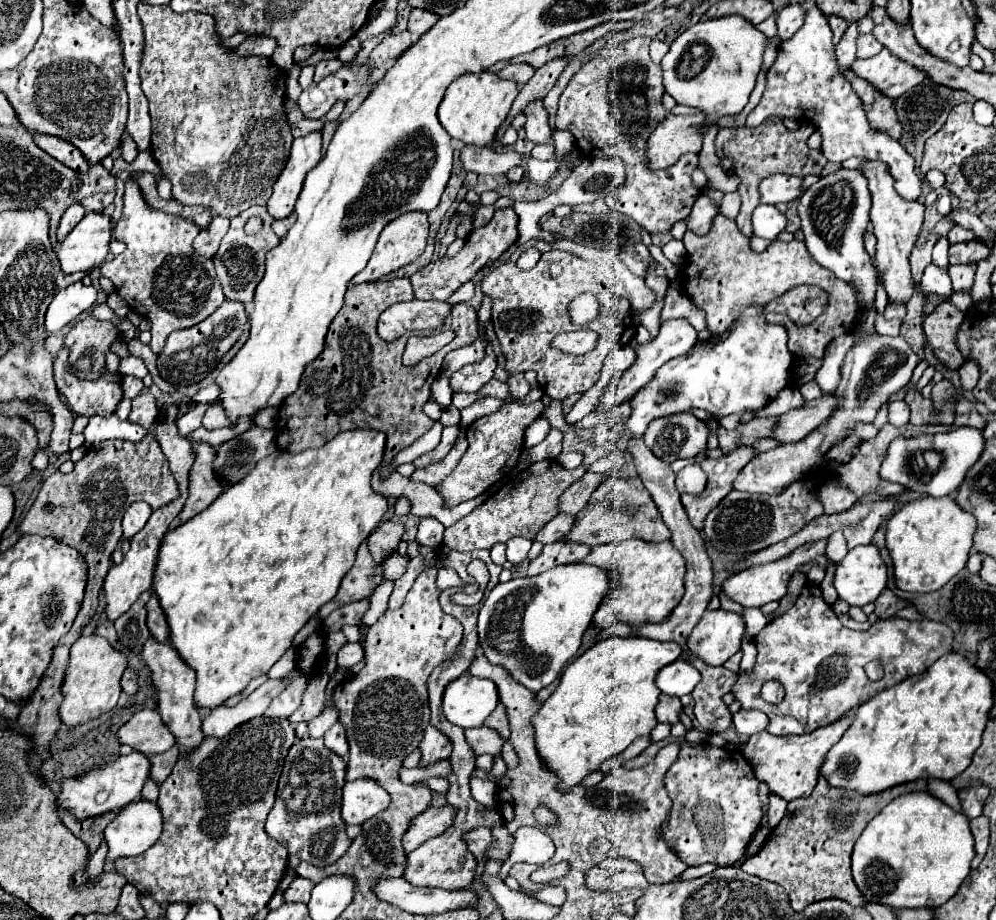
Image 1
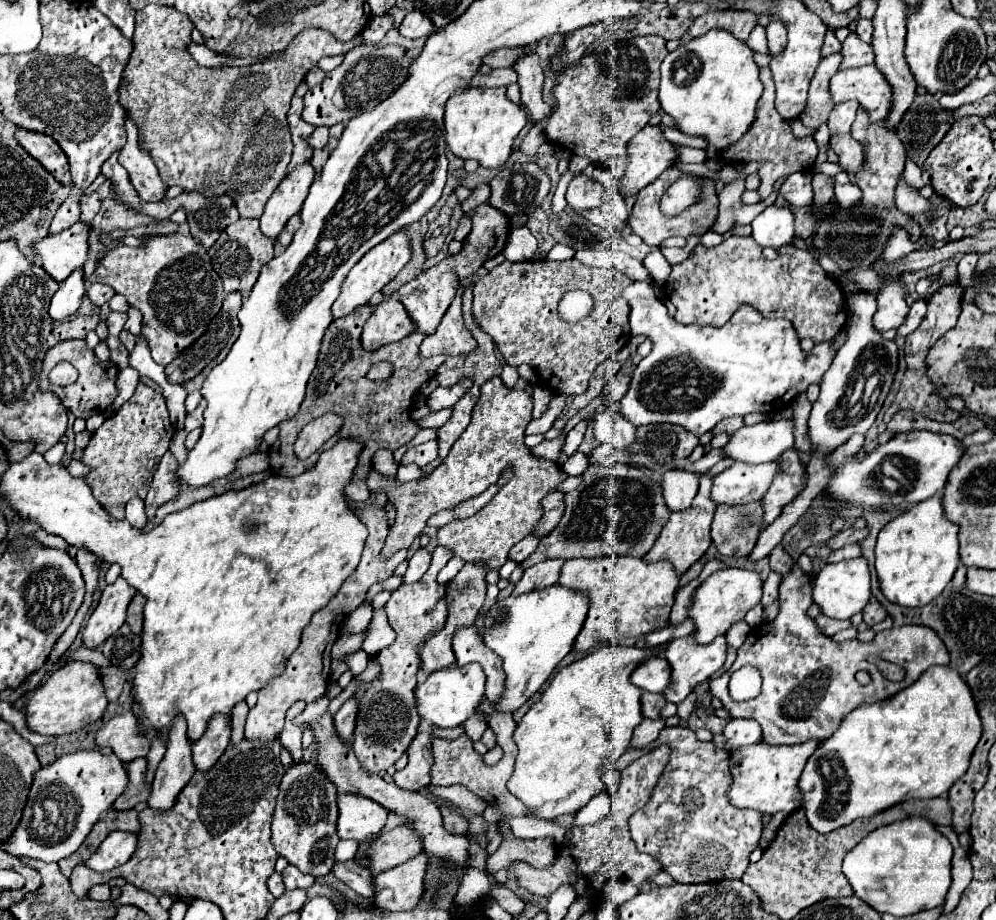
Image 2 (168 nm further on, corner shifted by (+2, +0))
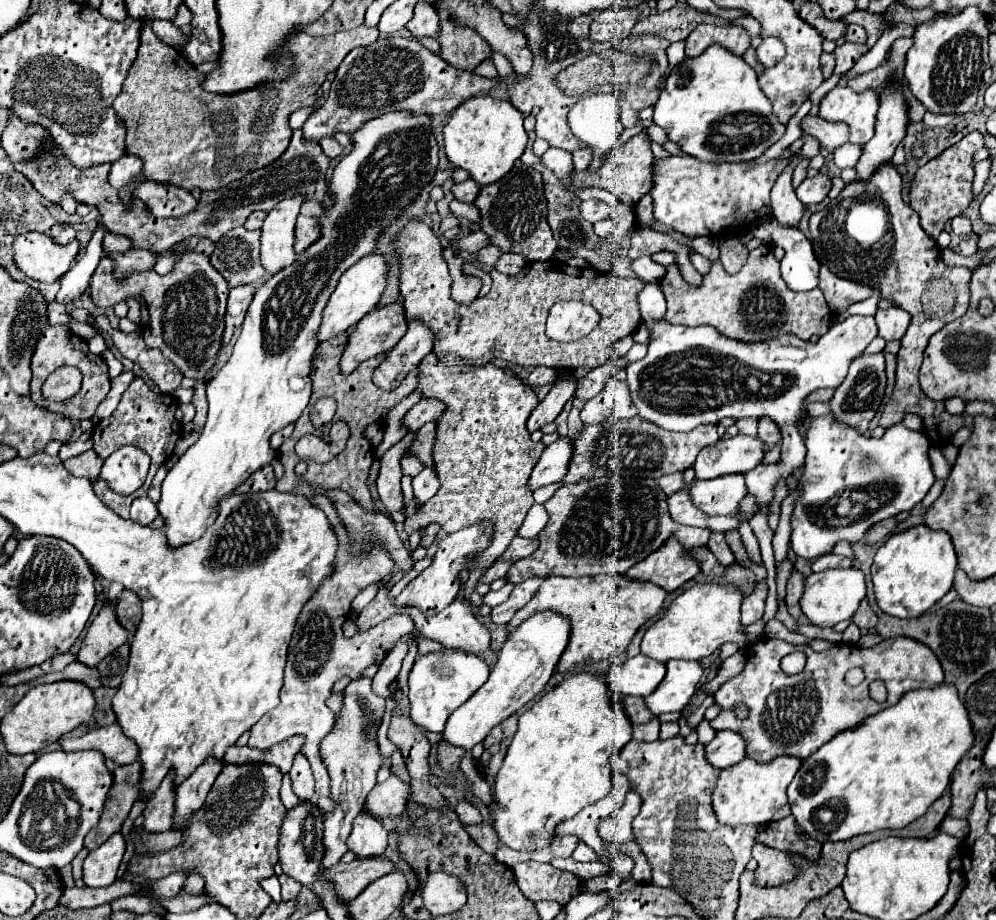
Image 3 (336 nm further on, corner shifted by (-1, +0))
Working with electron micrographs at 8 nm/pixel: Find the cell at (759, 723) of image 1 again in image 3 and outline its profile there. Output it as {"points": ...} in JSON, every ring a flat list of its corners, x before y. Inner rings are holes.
{"points":[[721,731,715,735,711,743,705,745,705,759,715,769,727,769,731,765,737,765,745,757,745,743,737,733]]}

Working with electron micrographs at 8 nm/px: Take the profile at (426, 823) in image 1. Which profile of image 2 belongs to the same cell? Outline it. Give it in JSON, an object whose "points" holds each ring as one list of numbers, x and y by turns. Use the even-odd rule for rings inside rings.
{"points":[[398,825,388,833,380,833,370,847,370,871,374,875,382,873,384,869,396,867,422,851,422,839,410,825]]}

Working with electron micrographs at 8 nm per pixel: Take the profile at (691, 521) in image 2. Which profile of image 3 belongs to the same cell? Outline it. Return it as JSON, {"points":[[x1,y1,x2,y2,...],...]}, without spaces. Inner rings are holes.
{"points":[[667,541,657,553,651,553,641,563,633,565,625,575,635,581,649,581,667,593,677,591,689,579,697,575,697,565,689,561,689,557,681,557,681,545,675,541]]}

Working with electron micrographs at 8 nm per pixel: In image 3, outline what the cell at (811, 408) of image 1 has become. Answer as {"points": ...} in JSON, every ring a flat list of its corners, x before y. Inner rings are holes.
{"points":[[737,435,723,437,701,449,693,469,697,479,715,479,731,473,747,473,763,459,763,443,759,437]]}

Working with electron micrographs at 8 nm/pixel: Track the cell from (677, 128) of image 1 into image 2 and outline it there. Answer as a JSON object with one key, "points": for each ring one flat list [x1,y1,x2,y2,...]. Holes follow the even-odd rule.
{"points":[[646,125,630,139,628,155,630,161,620,185,622,195,634,195,652,183,662,171,676,163,680,153,674,143,664,139,662,125]]}

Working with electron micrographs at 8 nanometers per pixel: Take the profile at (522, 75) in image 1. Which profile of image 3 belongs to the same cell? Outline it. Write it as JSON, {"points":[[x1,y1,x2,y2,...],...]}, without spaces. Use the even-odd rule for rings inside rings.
{"points":[[379,37,375,43,353,49,343,63,339,65,337,77,331,85,329,99,323,107,315,109,315,113,309,115,309,119,303,125,303,139,319,143,323,137,333,137,335,133,355,133,361,129,367,121,381,117,391,111,409,111,413,115,437,115,437,113,451,113,455,107,459,107,465,99,489,91,495,85,495,79,483,79,471,71,461,71,457,67,451,67,445,63,439,55,425,49,415,39,403,39,403,37]]}

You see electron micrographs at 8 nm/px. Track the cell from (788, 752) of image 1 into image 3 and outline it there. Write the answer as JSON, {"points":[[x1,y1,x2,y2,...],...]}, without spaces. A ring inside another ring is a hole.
{"points":[[745,757,741,763,729,769,723,769,717,779,717,787,711,795,717,821,727,827,763,825,765,821,779,821,781,817,791,815,785,791,791,779,795,777,799,765,801,765,801,759,797,757,777,757,769,763,757,763]]}

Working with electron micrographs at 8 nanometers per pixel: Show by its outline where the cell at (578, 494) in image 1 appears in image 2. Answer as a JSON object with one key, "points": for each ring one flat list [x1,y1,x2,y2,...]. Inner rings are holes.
{"points":[[554,491,554,493,546,495,542,499,542,507,544,507,544,515,542,515,542,521,538,523,538,529,534,529,534,533,544,533,546,535,562,519,562,513,564,513,564,507,566,507,564,505,564,493]]}

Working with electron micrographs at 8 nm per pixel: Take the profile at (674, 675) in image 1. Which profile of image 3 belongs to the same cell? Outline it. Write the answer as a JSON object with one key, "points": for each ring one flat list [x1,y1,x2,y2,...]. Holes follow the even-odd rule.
{"points":[[635,655,621,665,612,664,606,672,605,681,617,695,647,697,657,689,665,677,665,663,645,655]]}

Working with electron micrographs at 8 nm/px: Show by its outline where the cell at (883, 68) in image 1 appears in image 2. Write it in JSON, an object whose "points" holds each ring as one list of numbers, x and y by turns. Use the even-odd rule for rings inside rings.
{"points":[[874,63,840,69,830,81,830,93,834,103,856,99,870,113,872,121,886,119,894,101,892,85]]}

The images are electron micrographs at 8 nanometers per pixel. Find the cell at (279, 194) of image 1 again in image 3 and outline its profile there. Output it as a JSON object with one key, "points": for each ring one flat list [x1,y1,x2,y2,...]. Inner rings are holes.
{"points":[[303,197,281,201,281,205,275,205,275,209,267,215,263,223,261,265,269,275,279,273,297,259,293,243,295,243,295,219,299,215,301,203]]}

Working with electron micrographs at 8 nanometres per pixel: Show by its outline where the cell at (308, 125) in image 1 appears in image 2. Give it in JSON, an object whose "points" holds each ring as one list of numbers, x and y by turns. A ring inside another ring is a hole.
{"points":[[316,127,312,135,308,135,306,143,312,147,312,149,322,149,326,143,328,143,328,127]]}

